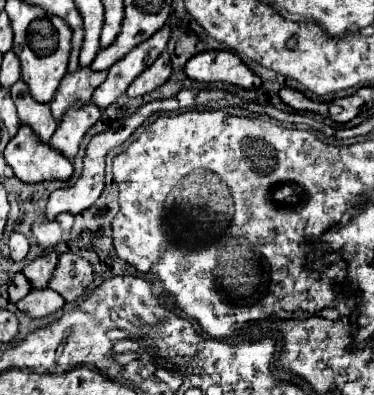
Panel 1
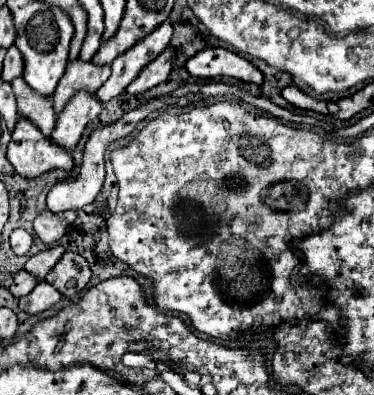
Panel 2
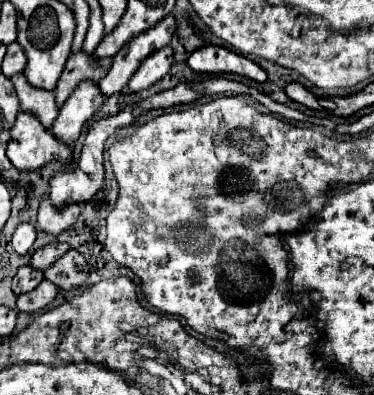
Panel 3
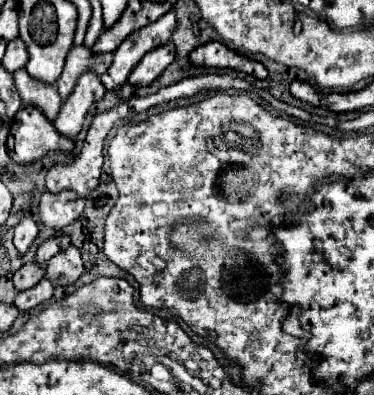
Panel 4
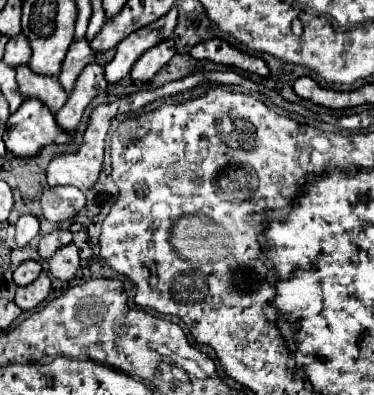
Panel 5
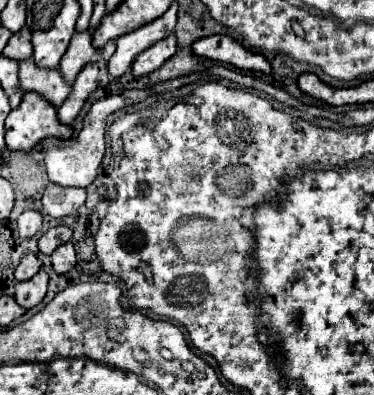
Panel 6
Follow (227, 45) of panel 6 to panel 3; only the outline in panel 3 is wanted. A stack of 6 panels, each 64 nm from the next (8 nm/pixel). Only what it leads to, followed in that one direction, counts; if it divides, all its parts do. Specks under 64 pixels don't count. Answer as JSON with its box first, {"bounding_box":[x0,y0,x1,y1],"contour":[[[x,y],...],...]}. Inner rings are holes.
{"bounding_box":[188,44,266,82],"contour":[[[214,44],[202,46],[188,58],[188,64],[196,72],[212,72],[212,74],[228,72],[228,74],[240,74],[240,76],[252,78],[256,82],[266,80],[266,72],[256,62],[224,46],[214,46]]]}

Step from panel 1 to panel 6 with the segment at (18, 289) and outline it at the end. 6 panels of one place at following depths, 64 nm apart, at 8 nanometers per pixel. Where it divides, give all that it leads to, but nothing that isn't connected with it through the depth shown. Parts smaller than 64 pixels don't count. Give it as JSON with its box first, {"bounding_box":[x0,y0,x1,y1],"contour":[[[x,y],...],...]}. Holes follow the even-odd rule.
{"bounding_box":[14,252,42,280],"contour":[[[30,252],[30,254],[26,254],[26,256],[20,260],[14,276],[16,276],[16,280],[28,280],[28,278],[32,278],[40,268],[42,268],[42,262],[38,260],[36,254]]]}

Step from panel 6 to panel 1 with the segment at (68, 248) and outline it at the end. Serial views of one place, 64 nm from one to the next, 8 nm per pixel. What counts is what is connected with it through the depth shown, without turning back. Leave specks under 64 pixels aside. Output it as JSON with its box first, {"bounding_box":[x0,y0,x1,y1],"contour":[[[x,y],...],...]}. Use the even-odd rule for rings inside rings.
{"bounding_box":[48,254,94,302],"contour":[[[60,254],[58,266],[48,286],[52,286],[52,290],[56,290],[66,302],[74,302],[84,294],[92,280],[94,272],[88,260],[76,254]]]}

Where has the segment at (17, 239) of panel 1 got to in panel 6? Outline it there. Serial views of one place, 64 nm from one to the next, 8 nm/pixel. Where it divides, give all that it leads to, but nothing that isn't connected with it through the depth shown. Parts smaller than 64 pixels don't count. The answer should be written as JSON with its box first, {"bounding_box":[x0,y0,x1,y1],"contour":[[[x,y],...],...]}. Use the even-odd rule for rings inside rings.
{"bounding_box":[18,210,42,238],"contour":[[[26,210],[18,216],[20,238],[32,238],[42,226],[42,214],[38,210]]]}

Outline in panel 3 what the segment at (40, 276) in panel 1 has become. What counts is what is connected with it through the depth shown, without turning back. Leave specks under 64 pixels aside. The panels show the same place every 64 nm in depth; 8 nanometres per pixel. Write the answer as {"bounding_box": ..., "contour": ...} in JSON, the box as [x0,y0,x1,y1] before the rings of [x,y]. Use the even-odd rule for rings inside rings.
{"bounding_box":[30,242,70,270],"contour":[[[52,242],[52,244],[46,244],[46,246],[42,246],[42,248],[38,248],[38,250],[34,252],[30,266],[32,266],[32,268],[38,268],[38,270],[46,270],[56,258],[64,256],[68,248],[70,248],[70,246],[68,246],[66,242]]]}

